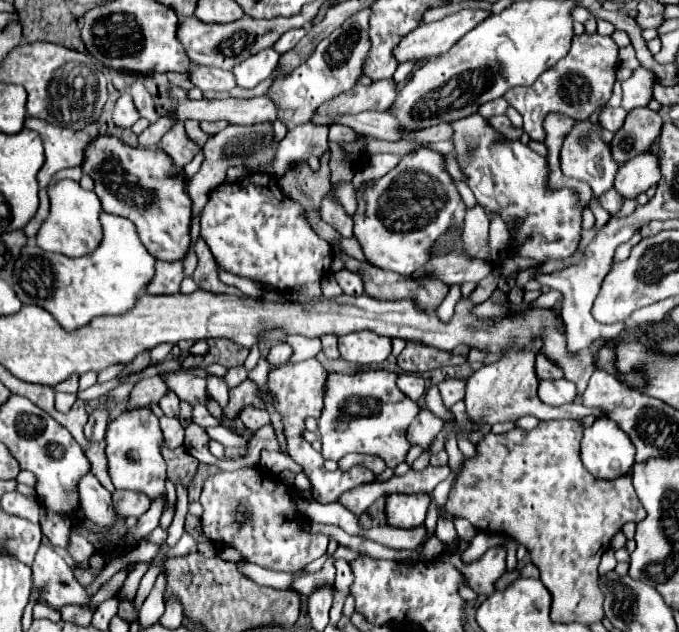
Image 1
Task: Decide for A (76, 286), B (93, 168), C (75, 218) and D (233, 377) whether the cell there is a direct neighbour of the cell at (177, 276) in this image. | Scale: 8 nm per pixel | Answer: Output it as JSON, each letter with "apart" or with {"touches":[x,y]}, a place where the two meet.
{"A":{"touches":[153,278]},"B":{"touches":[168,261]},"C":"apart","D":"apart"}

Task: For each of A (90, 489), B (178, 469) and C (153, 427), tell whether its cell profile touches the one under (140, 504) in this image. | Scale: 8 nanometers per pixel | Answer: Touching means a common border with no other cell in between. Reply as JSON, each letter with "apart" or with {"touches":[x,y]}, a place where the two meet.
{"A":{"touches":[111,505]},"B":"apart","C":{"touches":[137,491]}}

